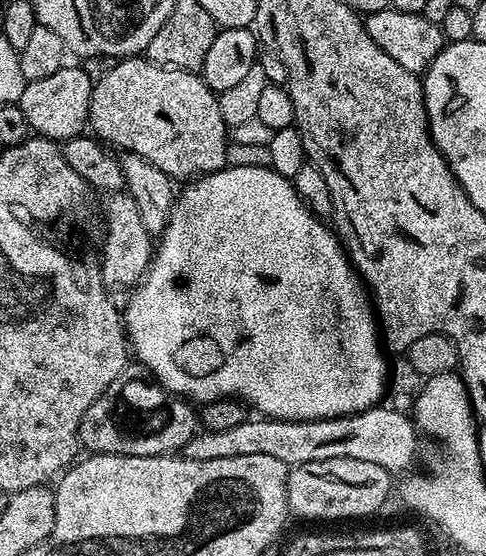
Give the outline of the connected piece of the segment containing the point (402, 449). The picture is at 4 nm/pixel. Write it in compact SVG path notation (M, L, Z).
M379 404L358 414L345 414L339 418L320 420L284 420L265 416L247 417L244 424L228 428L225 432L202 430L194 434L180 451L181 457L192 460L224 460L224 456L272 456L293 468L310 464L312 460L351 458L369 460L380 468L397 472L409 471L418 454L420 430L409 413L401 414L387 404Z

